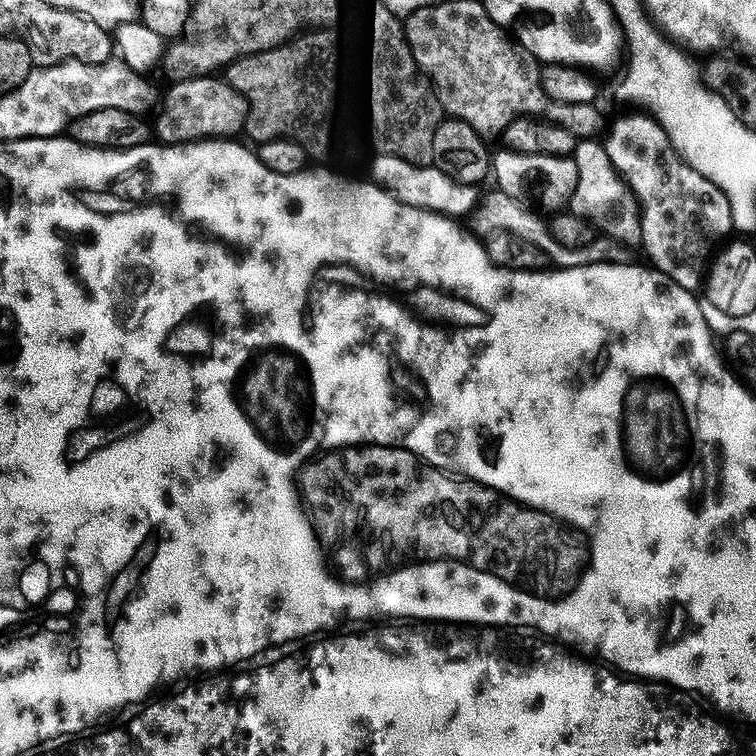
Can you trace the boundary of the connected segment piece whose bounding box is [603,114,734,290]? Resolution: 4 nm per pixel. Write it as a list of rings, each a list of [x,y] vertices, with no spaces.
[[[647,114],[639,115],[618,117],[610,132],[611,137],[603,141],[604,149],[617,171],[626,177],[642,205],[640,234],[651,267],[657,268],[667,279],[678,282],[678,286],[699,289],[706,279],[714,253],[733,235],[730,202],[723,190],[710,182],[710,178],[698,174],[698,170],[681,160],[660,124]]]

